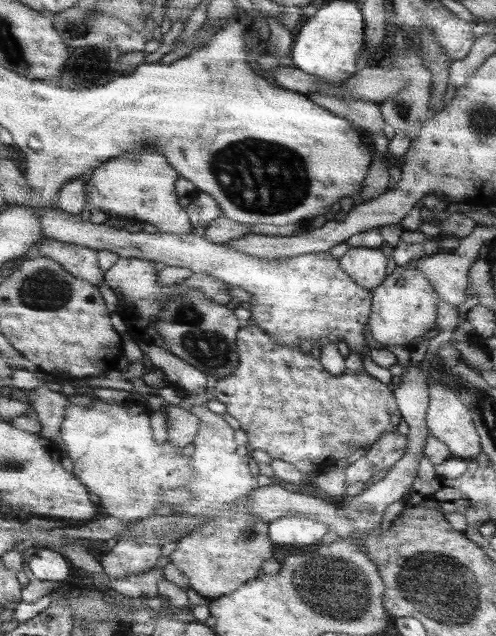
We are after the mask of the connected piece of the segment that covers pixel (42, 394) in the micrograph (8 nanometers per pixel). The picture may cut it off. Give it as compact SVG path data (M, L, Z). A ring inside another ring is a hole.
M46 385L32 391L30 395L30 405L36 409L38 419L42 423L42 439L48 439L56 443L58 435L62 435L62 425L66 417L66 407L68 407L68 397L62 395L60 391L50 391Z

